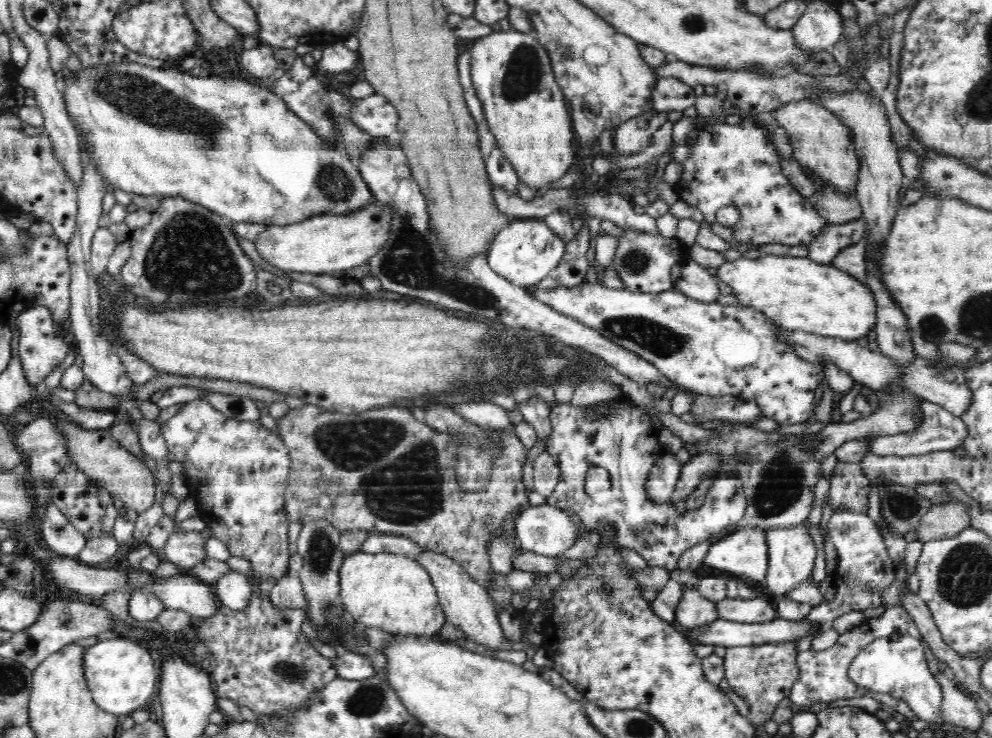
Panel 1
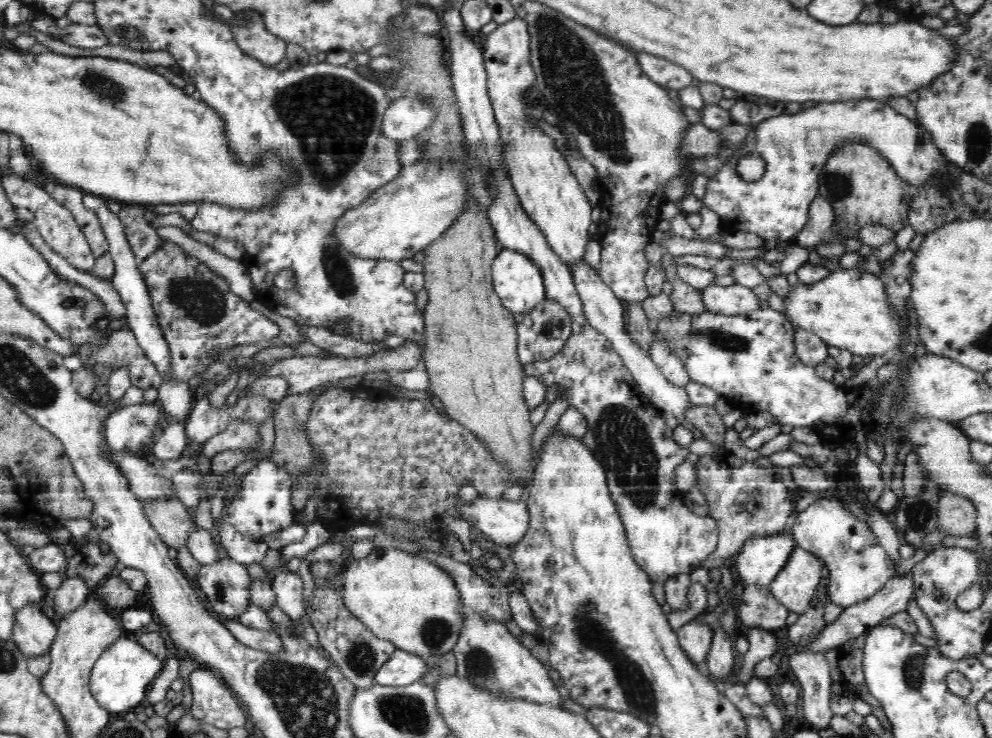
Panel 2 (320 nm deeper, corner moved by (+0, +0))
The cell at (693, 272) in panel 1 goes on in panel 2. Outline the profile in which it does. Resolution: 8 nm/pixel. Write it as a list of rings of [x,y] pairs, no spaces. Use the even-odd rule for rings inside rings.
[[[733,281],[730,286],[708,285],[700,293],[709,312],[724,316],[741,316],[761,308],[760,298],[751,288]]]

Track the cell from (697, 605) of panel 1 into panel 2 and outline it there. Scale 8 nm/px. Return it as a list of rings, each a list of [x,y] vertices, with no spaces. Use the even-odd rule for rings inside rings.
[[[692,620],[678,628],[676,633],[679,644],[687,656],[701,669],[702,673],[708,675],[706,654],[712,642],[712,625],[699,624]]]

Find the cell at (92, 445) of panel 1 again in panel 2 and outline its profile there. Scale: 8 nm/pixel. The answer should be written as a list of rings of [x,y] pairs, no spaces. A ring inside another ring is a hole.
[[[178,498],[142,502],[146,519],[161,536],[162,542],[177,551],[187,546],[192,532],[196,530],[196,521],[190,517],[187,506]]]

